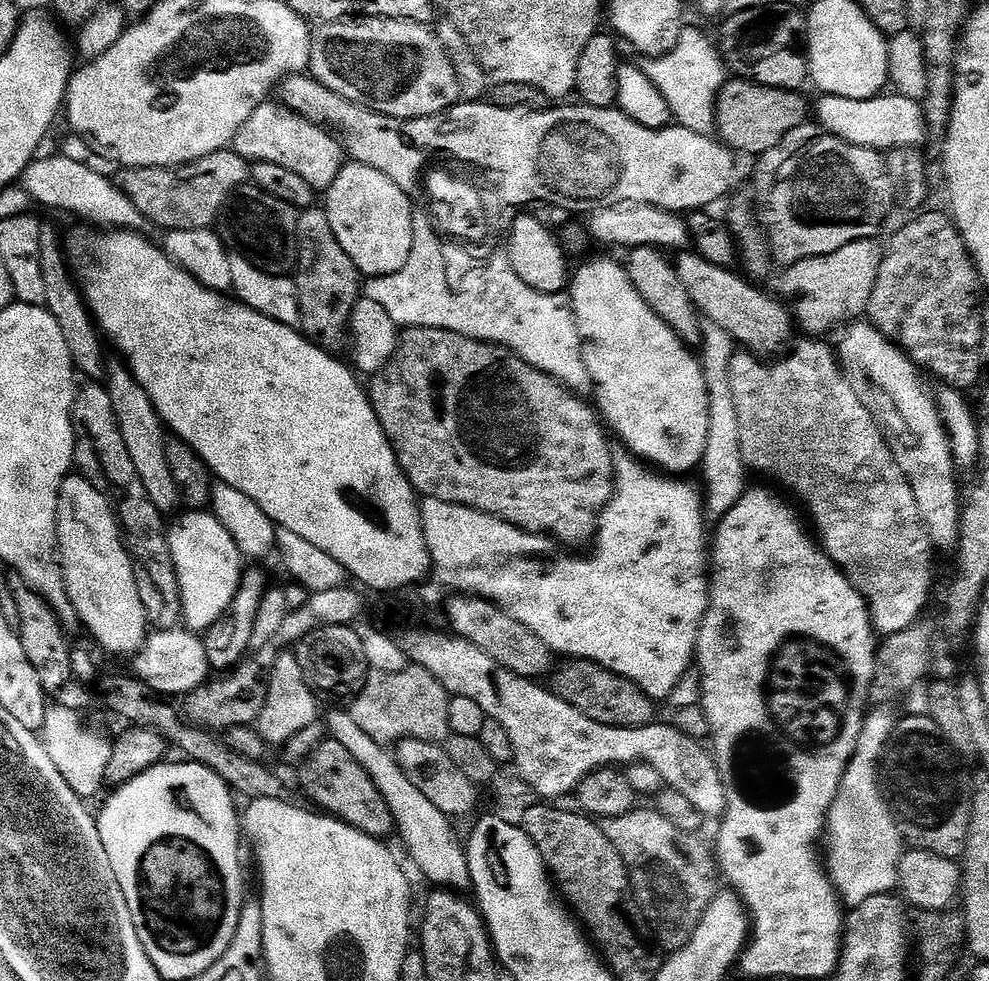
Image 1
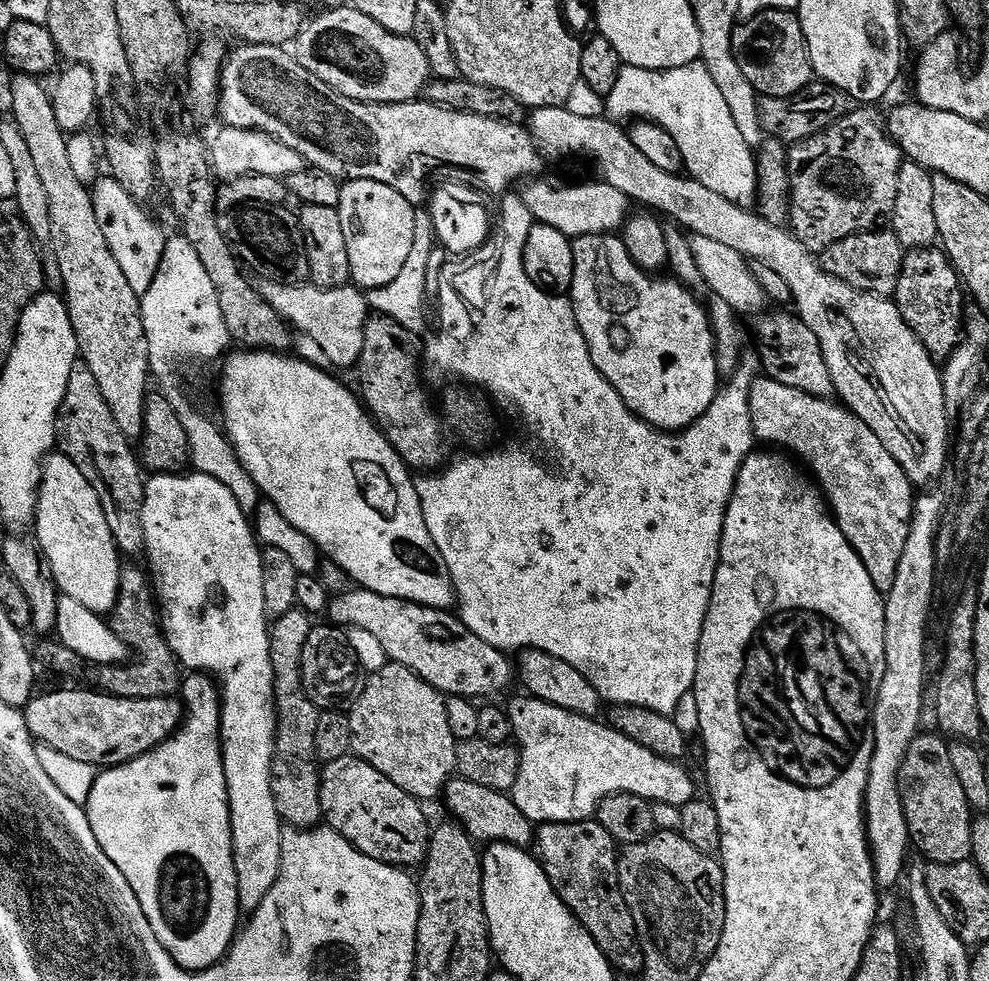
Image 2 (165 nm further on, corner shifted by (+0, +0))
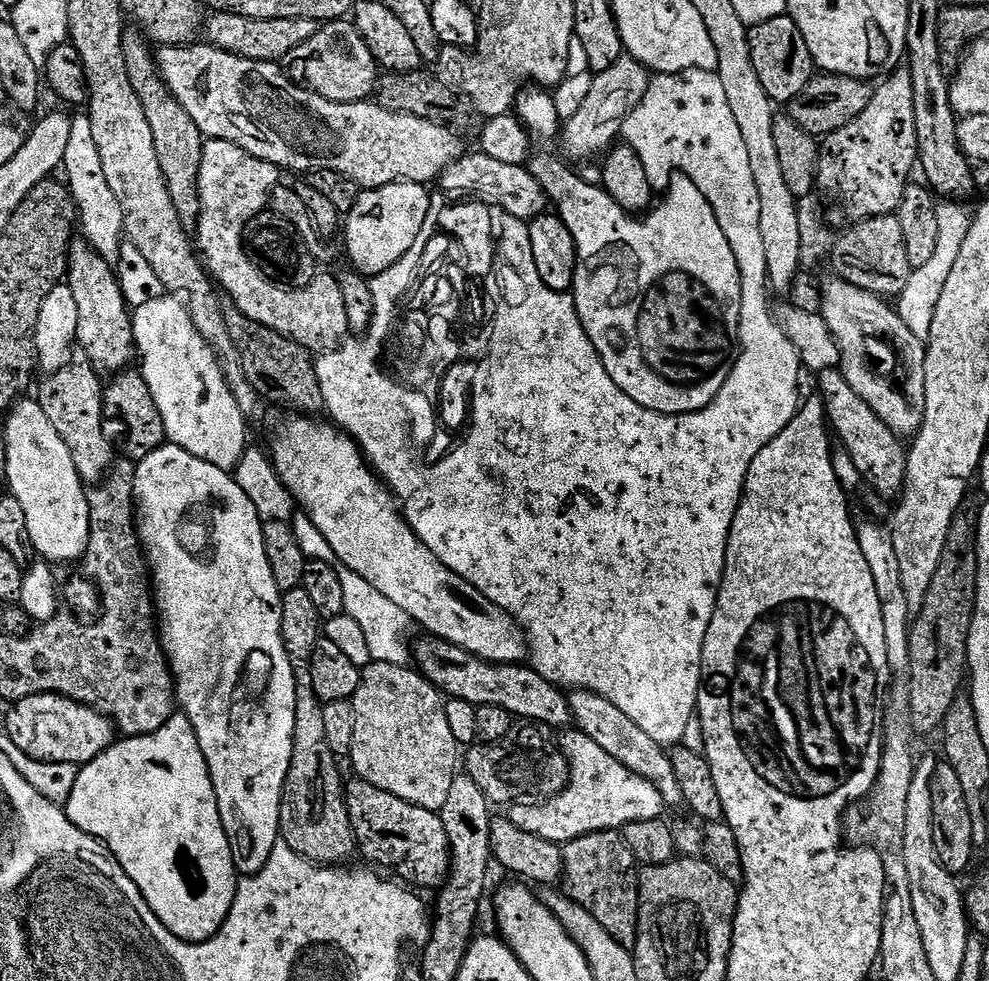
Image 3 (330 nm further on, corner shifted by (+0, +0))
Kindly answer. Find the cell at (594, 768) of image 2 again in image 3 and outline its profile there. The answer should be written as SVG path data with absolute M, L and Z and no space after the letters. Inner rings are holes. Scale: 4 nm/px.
M568 730L559 737L558 743L568 760L568 785L558 795L535 806L520 802L509 807L507 818L518 830L538 834L538 838L563 846L591 832L623 830L630 822L659 820L665 815L664 799L654 784L634 774L634 770L626 770L618 758L610 758L594 738L579 730Z

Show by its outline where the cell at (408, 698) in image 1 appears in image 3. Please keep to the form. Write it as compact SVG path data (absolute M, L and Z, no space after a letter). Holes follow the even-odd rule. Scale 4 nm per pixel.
M373 660L371 664L366 665L361 671L360 685L352 695L351 701L352 709L354 710L354 742L352 743L350 763L352 763L353 770L356 771L353 773L359 779L370 782L370 786L378 786L378 790L386 790L386 794L394 794L394 798L402 798L414 806L422 806L431 812L440 812L442 805L446 803L446 797L450 794L450 785L453 784L454 778L458 775L458 752L456 756L458 745L446 718L446 710L444 709L446 700L442 695L441 689L431 684L425 676L421 676L415 667Z

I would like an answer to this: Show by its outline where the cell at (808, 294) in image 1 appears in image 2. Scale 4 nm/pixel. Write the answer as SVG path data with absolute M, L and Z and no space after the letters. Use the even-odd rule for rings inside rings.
M873 230L860 232L850 238L842 238L842 242L834 242L834 246L819 253L818 259L828 273L834 278L846 282L852 288L872 292L876 296L892 298L896 295L905 255L906 250L902 246L902 242L898 242L898 238L892 230Z

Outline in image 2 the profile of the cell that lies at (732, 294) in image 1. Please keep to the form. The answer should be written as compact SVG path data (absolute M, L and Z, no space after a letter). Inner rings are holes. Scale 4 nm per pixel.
M788 310L772 311L776 312L769 311L755 317L756 336L764 343L760 348L760 356L768 367L767 375L782 382L782 386L794 386L794 390L802 390L814 398L833 399L836 396L834 378L830 378L830 366L826 366L818 334L814 334L814 330L810 330L810 326L806 326L799 315L791 311L788 313Z

